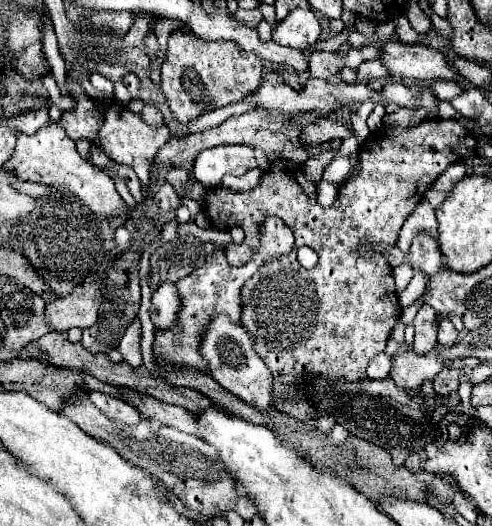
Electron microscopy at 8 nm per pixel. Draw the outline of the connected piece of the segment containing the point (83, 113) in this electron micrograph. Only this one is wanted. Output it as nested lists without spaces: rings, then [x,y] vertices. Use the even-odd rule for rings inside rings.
[[[70,83],[70,95],[76,101],[76,107],[72,111],[66,111],[60,119],[60,125],[66,129],[72,141],[88,139],[90,143],[96,143],[112,161],[122,165],[132,165],[136,169],[136,175],[140,177],[142,185],[150,183],[150,165],[158,153],[158,149],[166,143],[170,131],[168,127],[150,127],[142,121],[140,115],[132,113],[126,105],[120,101],[94,101],[84,93],[84,89],[78,83]]]

